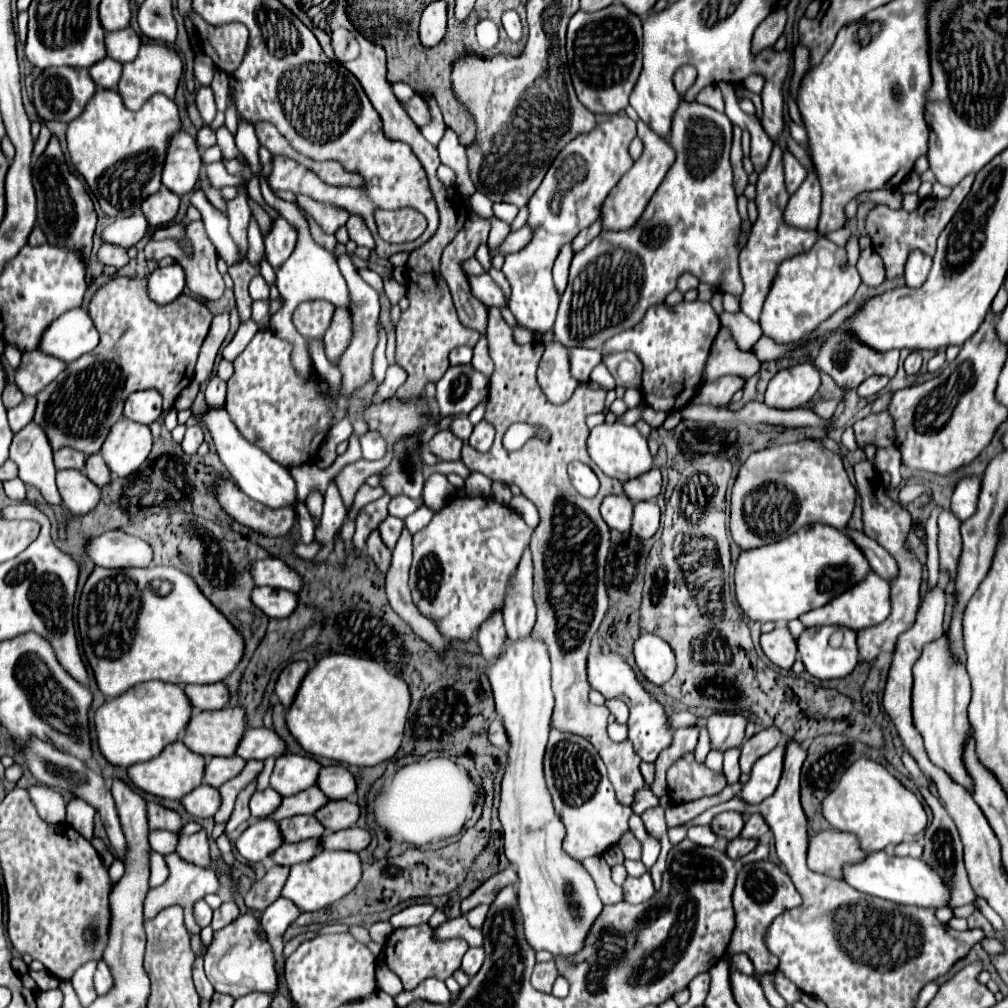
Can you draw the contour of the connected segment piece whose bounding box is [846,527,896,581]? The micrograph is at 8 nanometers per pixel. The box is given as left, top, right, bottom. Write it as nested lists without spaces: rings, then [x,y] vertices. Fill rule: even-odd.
[[[846,527],[848,537],[860,547],[860,551],[864,553],[864,557],[868,559],[870,567],[880,573],[880,577],[884,577],[886,581],[890,581],[892,577],[896,577],[896,561],[890,557],[890,553],[886,549],[882,549],[876,541],[872,541],[870,537],[866,537],[862,531],[856,529],[848,529]]]

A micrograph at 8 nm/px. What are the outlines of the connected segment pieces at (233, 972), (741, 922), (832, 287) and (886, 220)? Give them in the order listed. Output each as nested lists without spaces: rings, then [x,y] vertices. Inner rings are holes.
[[[244,913],[236,921],[214,933],[214,939],[204,957],[204,969],[208,981],[214,985],[216,991],[232,995],[234,999],[248,995],[252,991],[266,991],[266,993],[276,991],[278,987],[276,957],[270,943],[260,939],[258,931],[260,931],[258,919],[250,913]]]
[[[756,861],[756,863],[748,863],[738,871],[738,879],[736,879],[736,887],[732,893],[732,901],[734,901],[734,909],[736,909],[736,929],[732,933],[732,941],[726,949],[726,957],[730,959],[732,955],[738,953],[746,953],[750,957],[750,961],[754,963],[756,973],[772,973],[778,969],[778,957],[774,957],[766,943],[766,931],[772,925],[772,921],[782,915],[788,909],[794,909],[802,903],[796,887],[792,885],[790,877],[782,871],[782,867],[774,865],[772,861]]]
[[[820,237],[810,251],[788,257],[780,263],[760,315],[764,335],[776,343],[800,341],[832,313],[844,307],[854,297],[858,285],[860,275],[852,265],[848,265],[846,249]],[[818,251],[822,251],[822,261],[818,257]]]
[[[968,175],[966,179],[962,179],[952,195],[944,201],[938,201],[934,197],[928,197],[920,203],[920,207],[912,213],[908,211],[894,211],[886,205],[878,205],[874,211],[870,211],[868,215],[868,235],[872,237],[872,247],[876,249],[876,253],[882,257],[884,261],[884,267],[886,267],[886,277],[888,279],[894,279],[894,277],[902,277],[904,275],[904,261],[908,257],[908,253],[912,249],[920,249],[928,255],[934,255],[936,251],[936,239],[938,235],[942,233],[942,229],[950,223],[950,219],[954,217],[954,213],[958,211],[960,203],[964,201],[964,197],[968,195],[970,187],[974,183],[974,175]]]

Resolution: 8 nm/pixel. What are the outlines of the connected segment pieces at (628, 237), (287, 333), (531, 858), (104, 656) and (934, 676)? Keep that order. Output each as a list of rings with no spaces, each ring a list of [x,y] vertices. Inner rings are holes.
[[[696,101],[682,103],[672,123],[670,143],[676,151],[676,161],[656,189],[638,223],[624,231],[602,229],[596,239],[592,239],[582,251],[574,255],[568,287],[562,295],[558,317],[554,323],[554,339],[564,347],[600,349],[610,337],[632,329],[642,321],[650,307],[664,303],[666,295],[676,289],[676,281],[682,273],[692,273],[700,281],[718,287],[722,293],[732,293],[738,297],[742,295],[744,287],[738,269],[740,249],[736,245],[742,231],[742,221],[736,207],[730,163],[732,122],[724,113],[718,113],[712,107],[700,105]]]
[[[260,177],[260,189],[262,195],[264,195],[264,199],[266,199],[266,203],[272,205],[275,210],[282,211],[282,215],[284,215],[292,225],[296,225],[296,231],[298,231],[296,249],[292,251],[290,259],[276,271],[276,287],[278,287],[278,291],[280,291],[280,295],[284,297],[286,303],[284,303],[284,307],[271,317],[270,328],[278,337],[294,343],[292,363],[294,363],[294,367],[296,367],[296,371],[298,371],[300,375],[308,377],[310,371],[312,371],[312,359],[310,359],[310,355],[308,355],[308,351],[306,351],[306,341],[304,337],[297,332],[292,323],[292,311],[294,311],[296,305],[300,305],[302,301],[312,301],[312,299],[326,299],[326,301],[330,301],[330,303],[336,305],[336,307],[346,307],[346,309],[348,309],[346,279],[344,279],[344,275],[340,273],[338,263],[336,263],[336,259],[332,257],[332,253],[326,251],[324,247],[320,247],[320,245],[312,239],[312,235],[310,235],[310,231],[308,231],[308,223],[306,223],[304,215],[298,211],[298,207],[292,205],[292,203],[286,203],[286,201],[282,201],[282,199],[278,199],[278,197],[270,191],[270,187],[268,187],[267,181],[263,177]]]
[[[526,637],[524,641],[506,641],[504,657],[494,661],[488,669],[488,679],[494,693],[496,713],[502,717],[502,725],[508,733],[508,763],[500,783],[500,821],[504,827],[504,853],[512,865],[516,865],[518,873],[518,901],[524,915],[524,931],[528,943],[534,951],[546,949],[554,957],[566,957],[580,951],[582,941],[586,941],[594,921],[602,913],[604,903],[596,893],[596,885],[584,865],[572,859],[564,849],[562,841],[566,835],[564,823],[554,811],[550,791],[544,779],[544,751],[548,743],[548,733],[552,729],[552,709],[554,709],[554,693],[550,687],[550,661],[544,645],[540,641],[532,641]]]
[[[94,567],[82,587],[78,605],[82,649],[94,671],[96,685],[106,699],[118,697],[132,685],[152,679],[176,685],[218,683],[236,669],[242,659],[244,639],[220,617],[220,611],[202,597],[192,577],[176,567],[118,571],[120,569]],[[130,577],[136,581],[140,601],[124,585],[124,579]]]
[[[946,633],[940,639],[924,645],[912,673],[912,717],[914,727],[924,739],[926,753],[938,769],[944,769],[952,777],[954,783],[972,793],[972,777],[964,765],[964,745],[970,735],[970,721],[966,713],[966,707],[970,703],[970,677],[966,665],[950,651]]]

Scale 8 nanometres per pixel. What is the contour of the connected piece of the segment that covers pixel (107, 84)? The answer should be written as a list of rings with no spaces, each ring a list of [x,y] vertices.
[[[104,57],[102,61],[98,61],[96,65],[90,67],[90,77],[98,87],[116,91],[116,85],[120,81],[120,69],[122,69],[122,65],[118,61]]]

